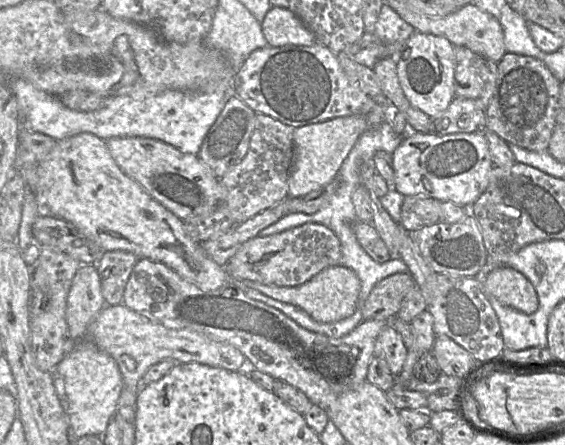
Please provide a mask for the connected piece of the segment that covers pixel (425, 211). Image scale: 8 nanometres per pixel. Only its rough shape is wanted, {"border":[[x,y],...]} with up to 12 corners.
{"border":[[404,197],[399,224],[407,231],[440,220],[441,201]]}

